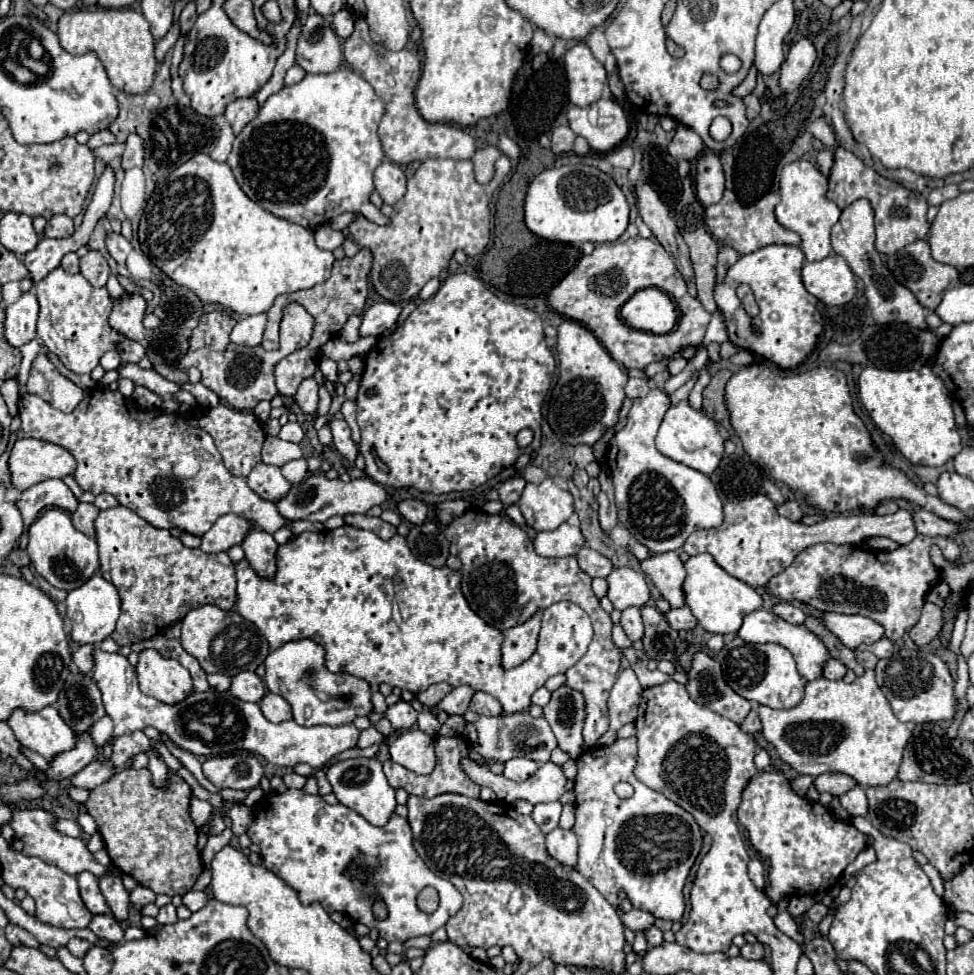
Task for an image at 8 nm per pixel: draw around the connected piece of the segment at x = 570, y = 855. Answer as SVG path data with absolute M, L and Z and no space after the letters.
M555 828L551 834L547 834L547 852L563 866L575 868L579 852L577 852L577 836L573 834L573 830Z

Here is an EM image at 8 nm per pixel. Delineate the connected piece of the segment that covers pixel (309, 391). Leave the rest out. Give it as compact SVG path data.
M307 378L301 382L297 394L295 394L295 402L297 406L303 410L303 414L315 414L317 412L317 382L315 378Z

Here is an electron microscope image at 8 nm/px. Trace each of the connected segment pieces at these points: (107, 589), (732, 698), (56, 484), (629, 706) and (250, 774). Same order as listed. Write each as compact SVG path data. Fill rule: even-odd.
M95 574L95 578L87 580L83 586L71 590L65 604L67 604L67 618L71 622L71 638L77 644L81 644L81 646L83 644L101 644L109 634L113 634L115 622L121 612L119 610L121 600L119 600L115 586L111 586L107 580L103 580L101 574Z
M697 652L693 656L687 690L697 704L707 706L723 718L733 720L735 724L741 724L751 710L751 702L739 698L739 694L735 694L725 684L719 662L703 652Z
M47 480L27 488L17 500L17 508L23 516L25 526L31 526L43 508L61 508L65 512L73 512L79 500L61 480Z
M631 668L619 672L617 682L615 682L611 696L609 696L609 702L607 702L607 706L609 706L609 732L611 734L615 734L621 726L635 722L641 690L643 688Z
M255 754L215 756L203 762L205 778L217 788L251 790L263 778L263 766Z

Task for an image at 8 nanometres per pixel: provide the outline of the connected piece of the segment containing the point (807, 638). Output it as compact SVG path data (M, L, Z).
M755 610L755 612L747 614L747 618L743 620L743 626L739 628L737 636L743 638L745 642L751 642L751 644L781 644L783 648L787 648L793 654L793 658L797 662L797 670L807 682L821 678L825 664L831 660L831 654L825 648L825 644L819 640L819 636L809 632L805 624L799 624L799 626L789 624L783 618L779 618L779 616L775 616L773 612L767 612L767 610Z

